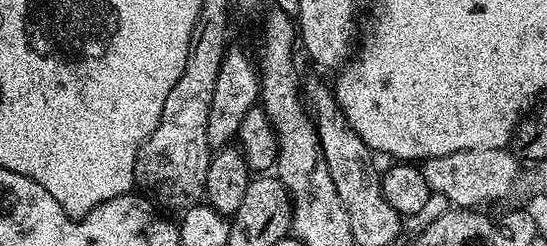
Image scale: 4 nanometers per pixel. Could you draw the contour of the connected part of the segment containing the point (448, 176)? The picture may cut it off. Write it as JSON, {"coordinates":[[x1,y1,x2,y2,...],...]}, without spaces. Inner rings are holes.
{"coordinates":[[507,147,497,149,465,149,461,153,449,153,445,157,422,160,425,181,436,196,444,195,448,204,459,209,475,209,479,203,495,203,503,199,515,187,519,179,519,163,510,155]]}

